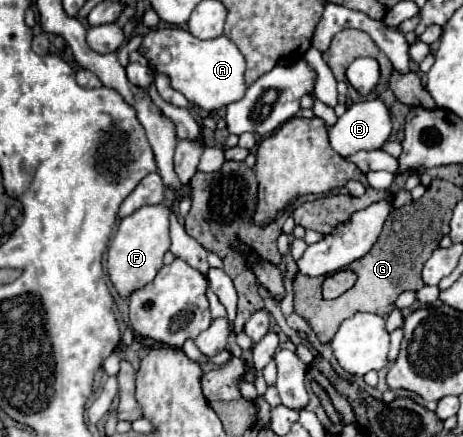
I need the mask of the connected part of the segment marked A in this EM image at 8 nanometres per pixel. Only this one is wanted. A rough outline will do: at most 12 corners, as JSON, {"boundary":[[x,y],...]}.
{"boundary":[[151,29],[147,59],[191,105],[219,111],[245,91],[225,35]]}

